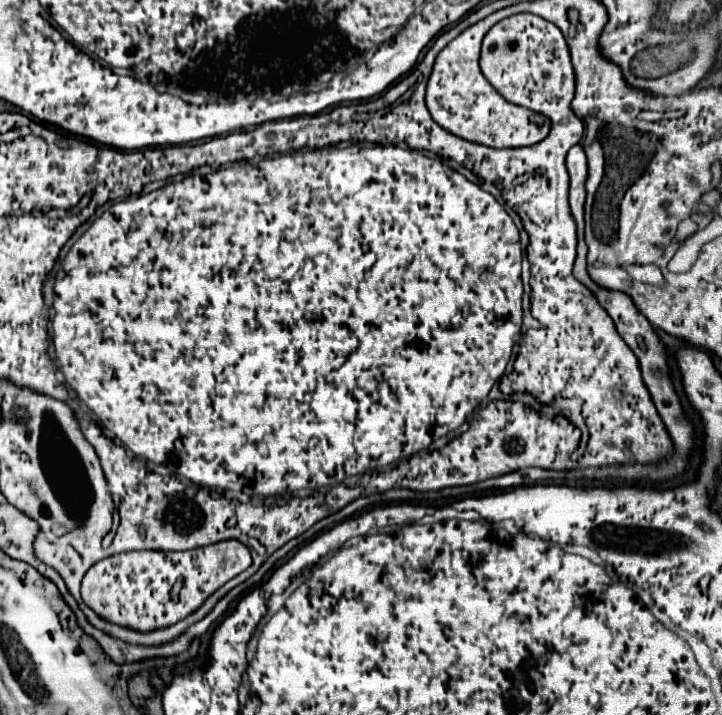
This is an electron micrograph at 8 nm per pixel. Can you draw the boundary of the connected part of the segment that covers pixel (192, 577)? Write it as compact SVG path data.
M223 540L185 552L123 552L107 556L87 570L81 584L81 596L87 606L103 614L109 622L149 632L183 620L195 612L207 596L249 566L249 548L237 540Z

